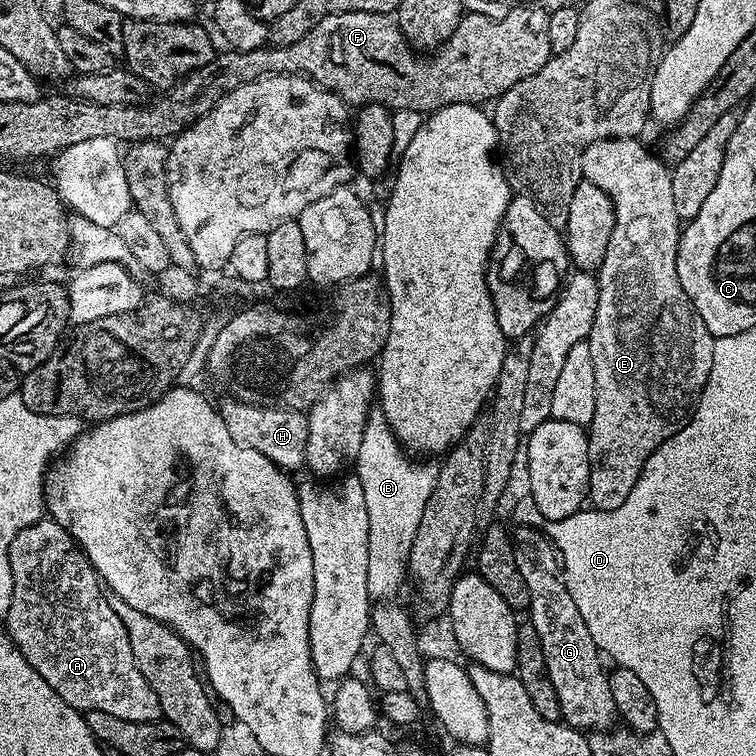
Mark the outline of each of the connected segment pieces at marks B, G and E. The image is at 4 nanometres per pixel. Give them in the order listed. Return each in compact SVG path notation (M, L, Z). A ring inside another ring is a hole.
M376 410L369 415L366 430L362 430L362 446L358 446L354 461L354 474L362 482L362 494L366 494L366 514L370 514L370 566L366 566L366 582L368 595L373 601L393 599L397 595L396 591L404 584L404 576L406 580L410 546L414 542L414 534L418 534L418 522L422 522L426 502L430 502L430 494L434 494L434 486L440 473L440 464L431 464L428 460L431 459L413 458L409 455L393 434L383 412Z
M524 550L517 551L518 570L526 582L526 590L530 590L530 606L526 609L534 630L538 630L538 642L542 642L542 654L546 658L546 671L554 690L558 694L560 713L563 723L569 728L581 730L608 730L613 727L612 720L617 719L614 698L610 698L608 672L600 665L601 653L594 638L590 638L590 630L586 630L586 622L582 622L582 614L578 614L578 606L574 606L574 598L570 598L568 588L563 579L552 572L547 572L536 560L531 560Z
M636 138L630 140L599 140L580 155L580 170L583 179L603 190L612 199L612 205L616 211L614 234L610 234L610 246L606 246L606 258L598 270L598 279L600 281L598 310L594 314L594 326L590 330L586 341L590 350L590 358L594 358L594 382L598 386L598 394L594 398L594 418L586 428L588 434L588 465L590 465L587 503L597 512L618 510L618 506L622 506L622 502L626 502L626 498L630 498L630 490L634 490L634 486L638 482L638 474L642 470L646 458L650 458L650 454L654 454L654 450L658 450L658 446L662 446L662 442L666 442L666 438L670 438L679 428L683 428L688 423L700 397L704 394L704 387L710 378L710 366L714 366L714 342L716 337L710 334L710 330L706 330L706 322L702 322L702 318L698 314L698 310L694 310L686 290L682 290L682 282L678 282L676 259L680 249L682 221L678 210L674 210L674 193L672 193L670 187L672 174L669 165L665 164L655 151L652 151L653 153L647 152L639 144L640 142Z

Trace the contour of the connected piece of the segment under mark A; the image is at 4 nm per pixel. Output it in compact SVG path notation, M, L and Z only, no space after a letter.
M51 518L37 520L29 528L20 529L19 534L12 539L12 545L8 553L10 554L10 568L14 574L14 594L6 617L6 623L8 623L6 631L9 638L14 642L16 649L22 654L22 658L26 658L26 662L30 662L30 666L34 666L34 670L38 670L38 674L42 674L42 678L46 678L46 682L50 682L53 690L69 706L76 708L82 714L90 712L114 714L114 718L126 718L126 722L154 722L161 719L162 713L158 702L158 694L154 694L150 682L146 682L146 678L142 678L142 670L138 670L138 666L134 662L134 650L130 650L130 638L126 634L126 626L122 626L122 618L118 618L118 614L112 609L112 600L106 595L100 577L97 576L91 562L88 561L79 544L73 540L68 529L63 528L61 524L56 523Z

